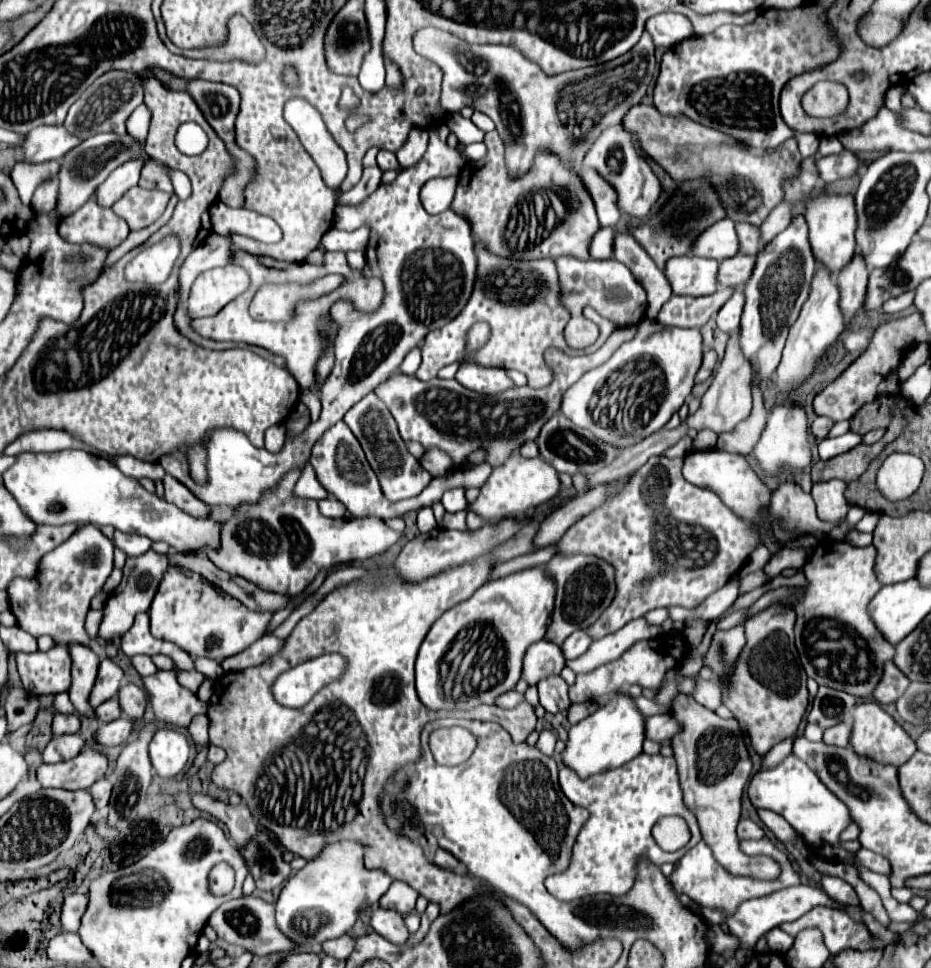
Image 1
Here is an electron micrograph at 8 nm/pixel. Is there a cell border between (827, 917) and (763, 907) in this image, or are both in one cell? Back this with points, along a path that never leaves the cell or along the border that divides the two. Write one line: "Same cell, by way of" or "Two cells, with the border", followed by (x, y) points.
Two cells, with the border (779, 927), (779, 924), (798, 920), (803, 914), (817, 906), (830, 906), (831, 908), (835, 907), (845, 910)

